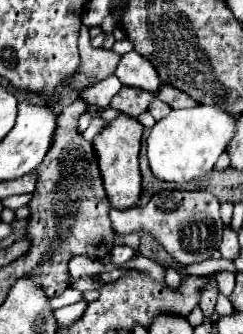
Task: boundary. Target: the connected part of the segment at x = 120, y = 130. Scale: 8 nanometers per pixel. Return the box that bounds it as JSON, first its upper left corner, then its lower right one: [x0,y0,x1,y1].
[92,115,142,209]

